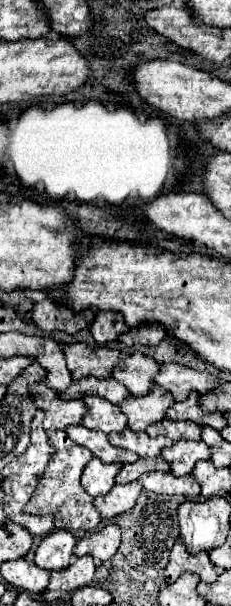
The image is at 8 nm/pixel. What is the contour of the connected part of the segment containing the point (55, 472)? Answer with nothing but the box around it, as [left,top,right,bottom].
[25,430,101,530]

